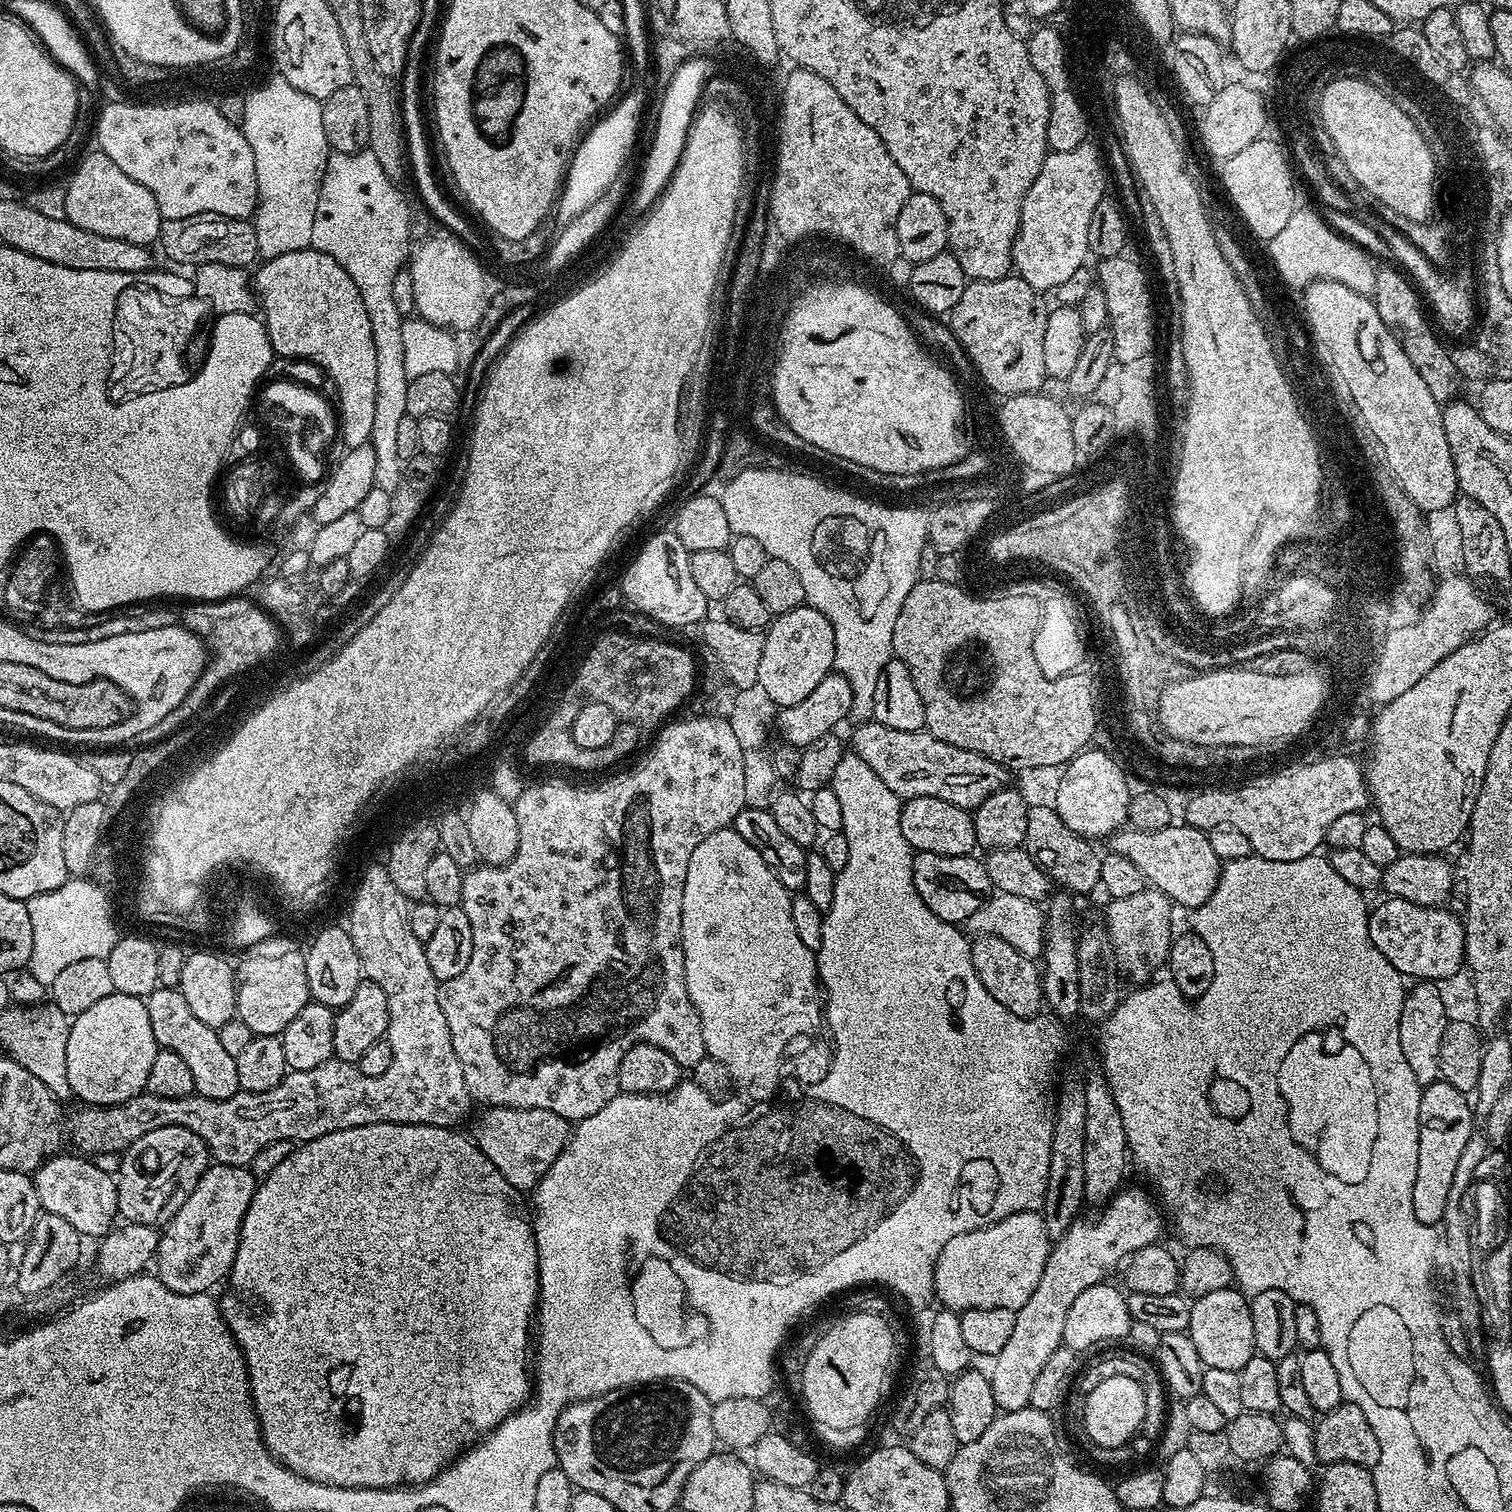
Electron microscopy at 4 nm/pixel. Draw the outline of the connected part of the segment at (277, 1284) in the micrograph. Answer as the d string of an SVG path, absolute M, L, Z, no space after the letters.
M371 1124L371 1125L370 1125L370 1126L354 1126L354 1127L353 1127L353 1128L351 1128L351 1129L350 1129L350 1130L334 1130L334 1131L333 1131L333 1132L331 1132L331 1133L330 1133L330 1134L322 1134L322 1138L314 1138L314 1139L313 1139L313 1140L305 1140L305 1141L303 1141L303 1143L301 1143L301 1144L300 1144L300 1145L299 1145L299 1146L296 1146L296 1147L293 1147L293 1150L292 1150L292 1153L291 1153L291 1154L290 1154L290 1155L288 1155L288 1157L287 1157L287 1158L285 1158L285 1160L283 1160L283 1162L282 1162L282 1163L281 1163L281 1164L279 1164L279 1166L274 1166L274 1170L270 1170L270 1174L269 1174L269 1175L268 1175L268 1176L265 1176L265 1177L263 1177L263 1179L261 1179L261 1180L260 1180L260 1181L259 1181L259 1183L257 1183L257 1186L256 1186L256 1193L255 1193L255 1194L254 1194L254 1198L253 1198L253 1199L252 1199L252 1201L251 1201L251 1202L250 1202L250 1206L249 1206L249 1207L248 1207L248 1209L247 1209L247 1210L246 1210L246 1218L245 1218L245 1219L244 1219L244 1221L243 1221L243 1222L242 1222L242 1230L241 1230L241 1231L240 1231L240 1241L239 1241L239 1242L238 1242L238 1250L237 1250L237 1251L236 1251L236 1253L235 1253L235 1254L234 1254L234 1264L233 1264L233 1266L232 1266L232 1270L231 1270L231 1272L229 1272L229 1273L228 1273L228 1278L227 1278L227 1281L226 1281L226 1287L228 1287L228 1293L226 1293L226 1294L225 1294L225 1296L224 1296L224 1297L223 1297L223 1296L222 1296L222 1295L221 1295L221 1296L220 1296L220 1297L219 1297L219 1300L218 1300L218 1303L219 1303L219 1306L220 1306L220 1315L221 1315L221 1316L223 1316L223 1318L224 1318L224 1321L225 1321L225 1322L226 1322L226 1326L227 1326L227 1327L228 1327L228 1329L230 1329L230 1330L231 1330L231 1331L232 1331L232 1337L234 1337L234 1338L235 1338L235 1339L236 1339L236 1345L238 1345L238 1346L239 1346L239 1348L240 1348L240 1353L242 1353L242 1354L243 1354L243 1356L244 1356L244 1361L245 1361L245 1362L246 1362L246 1366L247 1366L247 1367L248 1367L248 1388L249 1388L249 1389L250 1389L250 1390L251 1390L251 1391L252 1391L252 1409L253 1409L253 1410L255 1410L255 1412L256 1412L256 1422L257 1422L257 1424L259 1424L259 1425L260 1425L260 1437L261 1437L261 1438L262 1438L262 1439L263 1439L263 1440L264 1440L264 1445L266 1445L266 1447L268 1447L268 1451L269 1451L269 1452L271 1452L271 1453L272 1453L272 1455L273 1455L273 1457L275 1457L275 1459L277 1459L277 1460L279 1460L279 1461L280 1461L280 1463L281 1463L281 1464L285 1464L285 1465L286 1465L286 1466L287 1466L287 1468L288 1468L288 1469L290 1469L290 1471L291 1471L291 1472L293 1472L293 1473L294 1473L294 1474L298 1474L298 1475L299 1475L299 1476L302 1476L302 1477L304 1477L304 1479L305 1479L305 1480L313 1480L313 1481L314 1481L314 1482L318 1482L318 1483L319 1483L319 1484L329 1484L329 1485L330 1485L330 1486L338 1486L338 1487L339 1487L339 1488L398 1488L398 1487L401 1487L401 1485L404 1485L404 1486L419 1486L419 1485L422 1485L422 1484L425 1484L425 1482L426 1482L426 1481L427 1481L427 1480L435 1480L435 1478L436 1478L436 1475L437 1475L437 1474L438 1474L438 1473L440 1473L440 1472L442 1472L442 1471L444 1471L444 1469L445 1469L445 1468L447 1468L447 1467L448 1467L448 1465L449 1465L449 1464L451 1464L451 1463L452 1463L452 1461L453 1461L453 1460L455 1460L455 1459L457 1459L457 1457L459 1457L459 1456L460 1456L460 1455L461 1455L461 1453L463 1453L463 1452L464 1452L464 1451L465 1451L465 1450L467 1450L467 1449L469 1449L469 1448L471 1448L471 1447L473 1447L473 1446L475 1446L475 1445L477 1445L477 1444L479 1444L479 1443L481 1443L481 1441L483 1441L483 1439L484 1439L484 1437L485 1437L485 1436L487 1436L487 1435L488 1435L488 1433L490 1433L490 1432L493 1432L493 1430L494 1430L494 1429L495 1429L495 1428L497 1428L497 1426L499 1426L499 1425L500 1425L500 1423L502 1423L502 1421L503 1421L503 1420L504 1420L504 1419L506 1419L506 1417L508 1417L508 1416L512 1416L512 1415L514 1415L514 1414L515 1414L515 1412L517 1412L517 1410L518 1410L518 1409L519 1409L519 1408L523 1408L523 1407L524 1407L524 1405L525 1405L525 1404L527 1404L527 1403L529 1403L529 1400L530 1400L530 1397L531 1397L531 1395L532 1395L532 1393L533 1393L533 1391L534 1391L534 1376L533 1376L533 1373L532 1373L532 1372L531 1372L531 1371L530 1371L530 1349L531 1349L531 1348L532 1348L532 1347L533 1347L533 1344L534 1344L534 1336L533 1336L533 1332L534 1332L534 1313L535 1313L535 1312L536 1312L536 1311L537 1311L537 1308L538 1308L538 1297L539 1297L539 1294L540 1294L540 1272L539 1272L539 1270L538 1270L538 1250L537 1250L537 1249L536 1249L536 1239L535 1239L535 1238L534 1238L534 1234L533 1234L533 1233L532 1233L532 1222L531 1222L531 1219L530 1219L530 1216L529 1216L529 1213L528 1213L528 1212L527 1212L527 1211L526 1211L526 1200L525 1200L525 1197L524 1197L524 1196L523 1196L523 1195L522 1195L522 1193L521 1193L521 1192L519 1192L519 1190L518 1190L518 1189L516 1189L516 1188L515 1188L515 1187L514 1187L514 1186L510 1186L510 1182L506 1182L506 1178L502 1178L502 1174L501 1174L501 1173L500 1173L500 1171L499 1171L499 1170L498 1170L498 1166L494 1166L494 1162L490 1162L490 1158L486 1158L486 1154L482 1154L482 1150L481 1150L481 1149L480 1149L480 1148L479 1148L479 1146L477 1146L477 1145L476 1145L476 1143L474 1143L474 1142L473 1142L473 1141L472 1141L472 1140L471 1140L471 1139L469 1139L469 1137L468 1137L468 1136L467 1136L467 1135L464 1135L464 1136L465 1136L465 1137L464 1137L464 1136L459 1136L459 1134L458 1134L458 1133L459 1133L459 1131L456 1131L456 1130L453 1130L453 1129L450 1129L450 1128L439 1128L439 1127L438 1127L438 1126L434 1126L434 1125L433 1125L433 1124Z

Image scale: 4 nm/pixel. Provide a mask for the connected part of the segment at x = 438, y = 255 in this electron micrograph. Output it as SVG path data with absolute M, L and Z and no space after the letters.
M432 242L432 244L428 244L422 252L420 252L420 256L416 258L416 264L408 264L408 271L412 276L412 282L414 282L414 300L416 310L421 312L425 317L430 318L437 326L444 324L451 325L471 325L476 323L478 320L478 316L482 314L482 310L484 310L484 278L482 278L482 272L480 272L483 267L479 257L474 256L473 252L469 249L469 245L467 243L462 242L461 244L452 244L452 242Z

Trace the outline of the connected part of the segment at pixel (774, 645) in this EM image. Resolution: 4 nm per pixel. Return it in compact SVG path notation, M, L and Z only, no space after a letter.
M801 606L796 609L792 609L789 612L777 615L775 619L768 624L766 631L764 632L764 645L762 646L762 662L758 665L758 685L766 690L766 694L776 704L777 709L783 709L790 706L795 706L798 702L801 702L804 698L809 697L814 691L814 686L818 686L818 682L822 682L824 676L829 675L834 668L834 626L830 626L830 622L824 614L818 610L807 606Z

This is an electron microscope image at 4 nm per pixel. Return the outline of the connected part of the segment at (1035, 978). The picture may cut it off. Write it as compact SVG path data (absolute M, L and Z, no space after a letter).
M977 935L970 947L974 970L982 986L986 986L994 999L1006 1006L1006 1010L1025 1018L1035 1017L1041 1011L1044 1004L1044 985L1041 969L1033 957L1014 950L1014 946L1010 946L1010 942L1006 942L1006 938L1001 936Z

